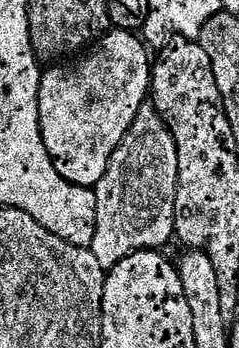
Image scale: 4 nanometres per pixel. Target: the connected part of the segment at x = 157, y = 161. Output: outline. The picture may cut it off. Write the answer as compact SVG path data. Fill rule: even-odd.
M135 122L130 126L126 138L114 150L106 174L96 183L94 189L95 228L90 251L100 263L101 269L111 270L122 258L135 252L163 249L163 244L173 239L175 228L174 188L170 183L169 167L163 163L160 135L157 127L146 122Z

